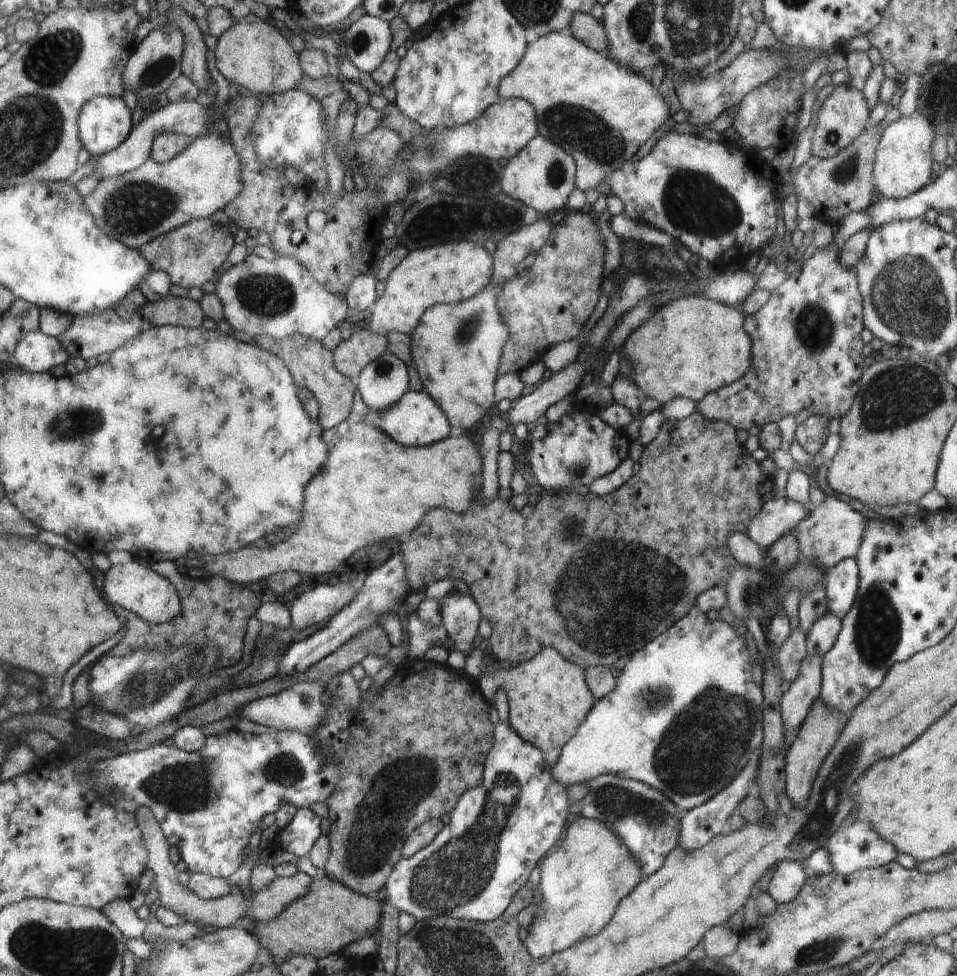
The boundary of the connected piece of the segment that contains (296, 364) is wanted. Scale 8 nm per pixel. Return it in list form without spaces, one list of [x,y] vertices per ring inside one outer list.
[[[298,334],[280,340],[274,340],[274,338],[268,338],[268,336],[256,336],[253,340],[262,350],[268,351],[283,360],[288,370],[292,372],[296,386],[312,392],[316,402],[319,402],[317,421],[323,429],[332,429],[334,426],[340,425],[340,422],[348,419],[356,388],[347,375],[342,375],[336,370],[332,351],[327,350],[321,342],[314,340],[314,338],[304,338],[304,336]]]

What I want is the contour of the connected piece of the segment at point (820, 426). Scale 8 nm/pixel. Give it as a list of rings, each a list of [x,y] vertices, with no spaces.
[[[824,414],[811,415],[805,422],[798,424],[796,430],[796,442],[802,446],[804,452],[817,457],[826,436],[830,434],[833,419]]]

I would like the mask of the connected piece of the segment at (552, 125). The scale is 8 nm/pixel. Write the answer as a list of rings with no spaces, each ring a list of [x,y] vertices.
[[[571,31],[547,33],[529,45],[519,67],[500,82],[499,99],[508,98],[524,98],[535,106],[538,136],[562,147],[576,160],[576,186],[583,193],[600,189],[608,174],[632,160],[640,147],[671,118],[670,106],[642,74],[620,66],[610,55],[587,47]]]

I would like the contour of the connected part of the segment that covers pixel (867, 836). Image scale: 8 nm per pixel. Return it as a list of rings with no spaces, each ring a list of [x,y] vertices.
[[[858,817],[845,828],[836,830],[836,834],[828,838],[825,848],[832,873],[840,876],[888,865],[896,856],[896,848],[888,840],[876,836]]]

